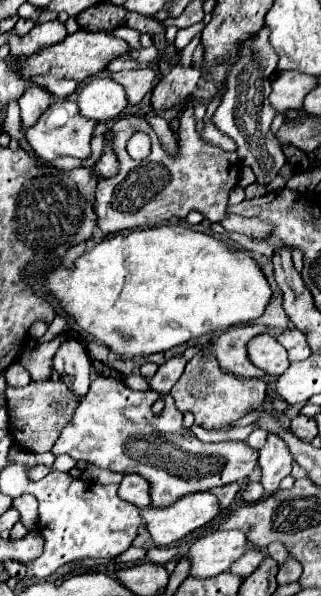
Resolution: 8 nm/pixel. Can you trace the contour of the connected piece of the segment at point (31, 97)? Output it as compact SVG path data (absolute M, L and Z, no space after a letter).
M34 84L28 86L26 92L18 98L24 126L34 126L38 118L42 116L42 112L46 112L46 108L50 108L52 102L54 98L46 89L34 86Z

